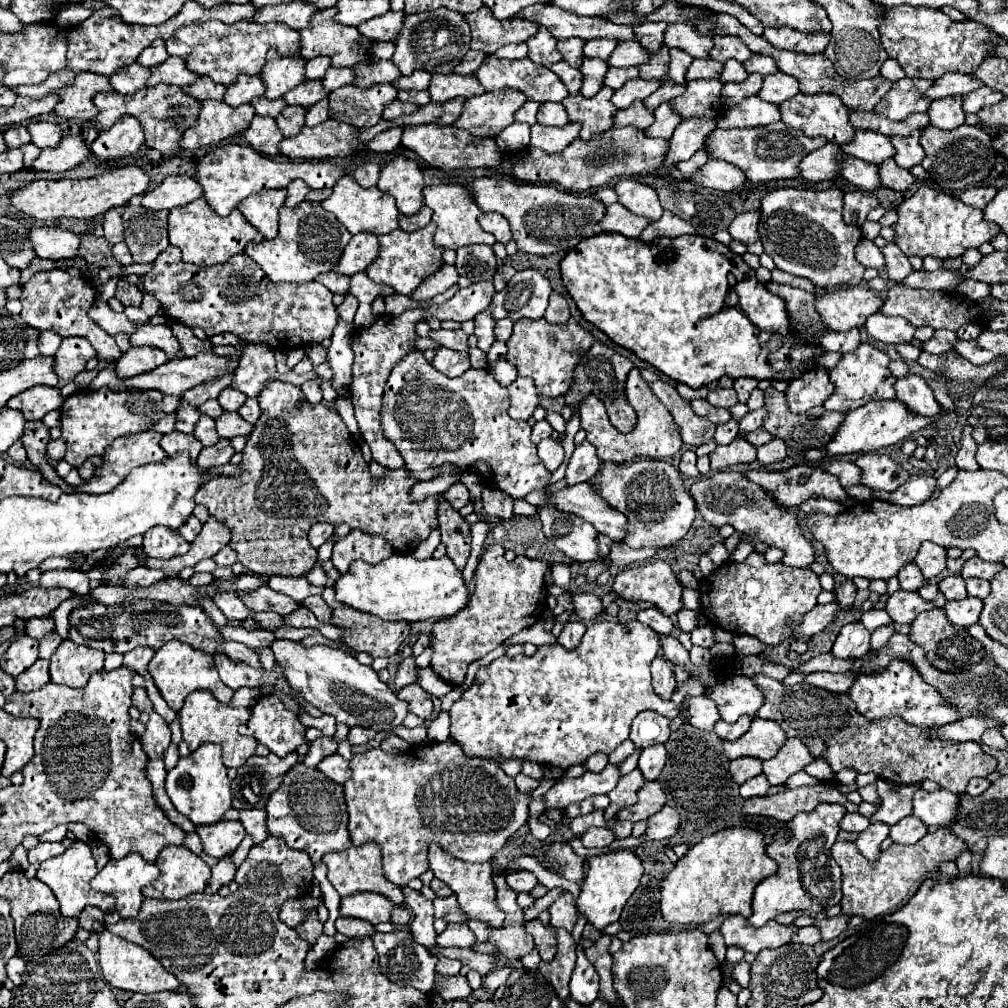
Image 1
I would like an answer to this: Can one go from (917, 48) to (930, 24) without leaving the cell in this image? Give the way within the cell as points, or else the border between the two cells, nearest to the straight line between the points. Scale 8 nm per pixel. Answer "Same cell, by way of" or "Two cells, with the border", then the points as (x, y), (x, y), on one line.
Same cell, by way of (925, 36)

